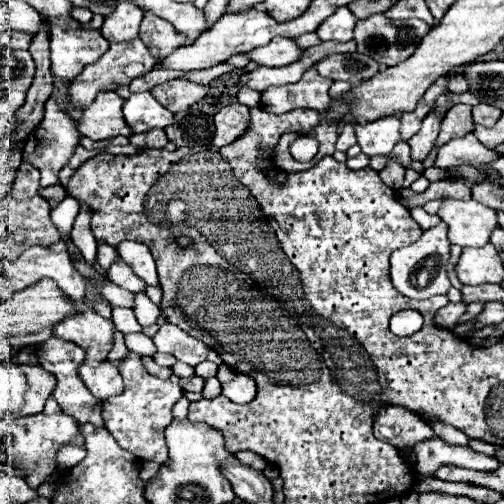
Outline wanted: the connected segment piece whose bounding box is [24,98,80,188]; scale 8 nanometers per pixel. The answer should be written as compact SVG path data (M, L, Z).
M50 98L44 106L44 120L40 122L40 126L32 132L32 136L28 138L26 146L24 146L24 162L32 164L36 170L40 170L42 174L42 180L40 184L46 188L46 186L52 186L52 184L58 184L58 172L62 170L62 166L70 160L74 148L78 146L80 142L80 132L76 130L76 124L74 120L70 120L56 104L54 98Z

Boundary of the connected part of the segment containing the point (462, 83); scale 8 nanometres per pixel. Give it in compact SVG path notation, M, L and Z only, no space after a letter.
M454 74L454 76L450 76L450 78L448 78L446 88L448 88L450 92L456 92L456 94L466 92L466 90L468 90L468 80L464 80L460 74Z

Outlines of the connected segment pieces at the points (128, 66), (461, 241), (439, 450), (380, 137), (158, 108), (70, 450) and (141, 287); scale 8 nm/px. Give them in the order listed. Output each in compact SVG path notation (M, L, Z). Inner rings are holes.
M140 38L130 40L128 44L110 44L110 50L100 60L88 64L82 70L82 74L72 80L70 92L68 92L70 104L76 110L88 108L100 90L116 90L118 86L128 86L134 78L144 76L154 66L156 66L156 58L148 52L148 48L144 48L144 42L140 42Z
M442 200L438 216L448 224L448 240L458 246L484 246L498 226L496 212L476 200Z
M434 436L428 440L422 440L416 444L416 456L418 464L416 470L422 476L432 476L436 468L440 466L462 466L472 470L496 470L500 462L492 456L474 452L470 446L452 446L446 444L442 438Z
M386 116L366 126L360 126L360 124L354 126L358 146L368 156L390 154L392 148L400 142L398 128L400 128L400 120L396 116Z
M150 92L132 94L124 104L124 118L134 132L148 132L152 128L166 128L174 124L174 114Z
M68 444L66 448L60 448L60 452L56 454L56 462L58 462L58 468L72 468L72 466L76 466L84 456L86 456L86 450L84 450L82 446L72 446L72 444Z
M118 258L112 266L110 266L110 270L108 270L108 280L110 282L114 282L114 284L118 284L120 288L126 288L126 290L130 290L130 292L146 292L146 284L144 284L144 280L140 280L136 274L134 274L134 270L122 260L122 258Z

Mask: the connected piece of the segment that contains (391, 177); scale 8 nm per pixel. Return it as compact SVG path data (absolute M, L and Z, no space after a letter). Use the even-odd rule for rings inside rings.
M390 160L390 164L384 168L382 182L386 186L390 186L392 190L400 190L402 188L402 182L404 182L404 166L400 166L398 162Z

